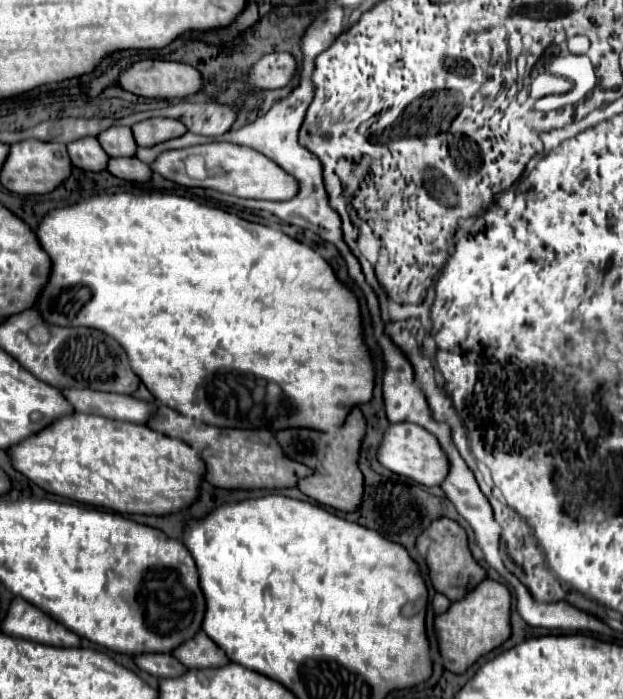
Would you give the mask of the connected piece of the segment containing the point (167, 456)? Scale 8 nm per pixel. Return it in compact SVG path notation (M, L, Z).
M70 412L54 420L50 426L28 436L28 440L10 446L6 452L10 456L12 468L24 474L42 490L90 506L122 512L122 514L126 512L126 514L158 516L158 514L170 514L182 510L186 504L196 500L198 484L204 474L202 458L186 442L164 436L144 424L118 422L118 420L80 414L80 412Z

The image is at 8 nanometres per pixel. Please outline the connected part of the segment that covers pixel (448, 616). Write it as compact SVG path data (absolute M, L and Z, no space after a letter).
M486 578L474 590L470 590L462 600L452 602L444 614L434 618L434 632L438 638L438 648L442 656L442 666L450 672L462 674L480 656L498 648L510 636L510 592L504 584Z

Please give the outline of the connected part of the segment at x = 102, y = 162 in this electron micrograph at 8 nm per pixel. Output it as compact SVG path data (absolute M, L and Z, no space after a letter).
M90 136L80 138L80 140L70 142L66 148L68 148L70 160L76 168L90 170L90 172L100 172L106 168L108 154L102 150L102 146L98 144L96 138L90 138Z

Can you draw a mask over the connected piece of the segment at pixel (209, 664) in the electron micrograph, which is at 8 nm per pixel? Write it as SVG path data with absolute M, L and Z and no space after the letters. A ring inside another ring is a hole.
M198 632L194 640L186 640L186 644L174 648L172 656L186 668L216 668L230 662L228 656L204 632Z

